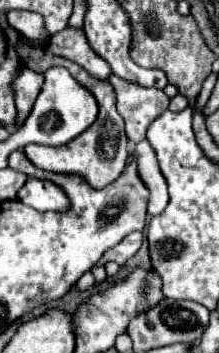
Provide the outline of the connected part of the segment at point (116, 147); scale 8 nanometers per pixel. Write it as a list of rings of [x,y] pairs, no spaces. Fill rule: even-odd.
[[[65,60],[65,66],[69,68],[71,76],[75,76],[75,80],[97,98],[99,118],[95,120],[95,124],[89,130],[85,130],[81,136],[77,136],[69,144],[63,144],[57,148],[29,144],[29,146],[25,146],[25,154],[33,162],[33,166],[37,166],[41,170],[55,172],[55,174],[79,174],[85,178],[85,182],[91,188],[105,188],[123,172],[123,168],[127,164],[127,156],[129,156],[129,152],[127,152],[129,142],[127,142],[127,136],[123,130],[123,118],[115,110],[115,92],[113,92],[113,86],[109,82],[93,80],[93,76],[89,76],[77,64],[73,64],[73,62],[67,64],[67,60]]]

